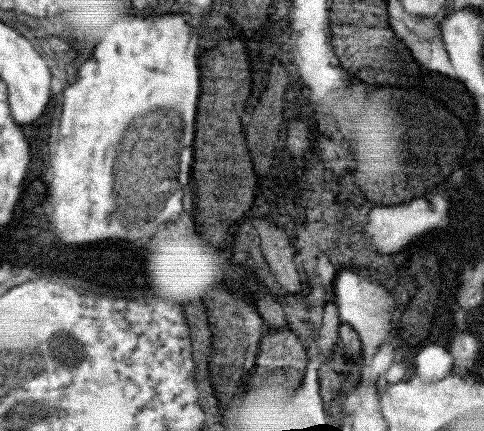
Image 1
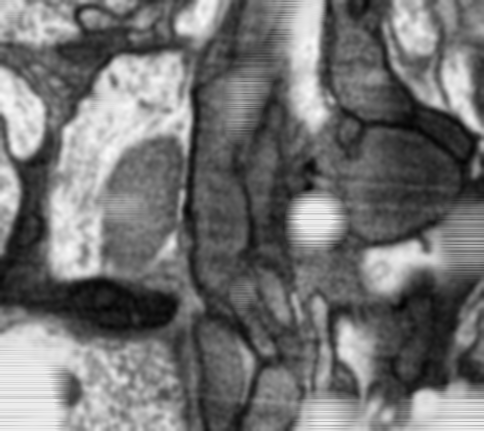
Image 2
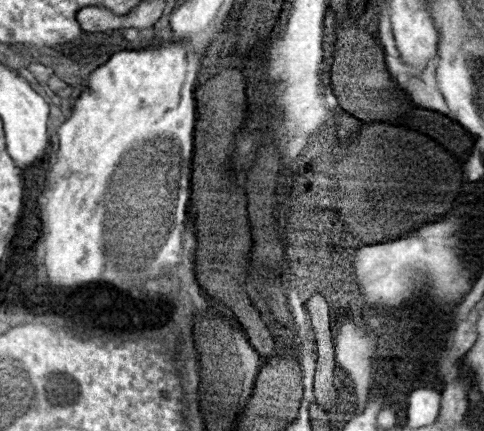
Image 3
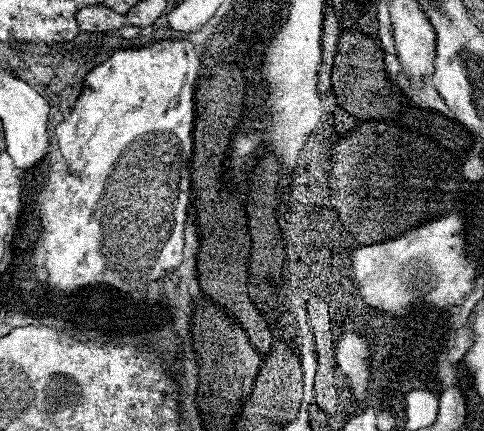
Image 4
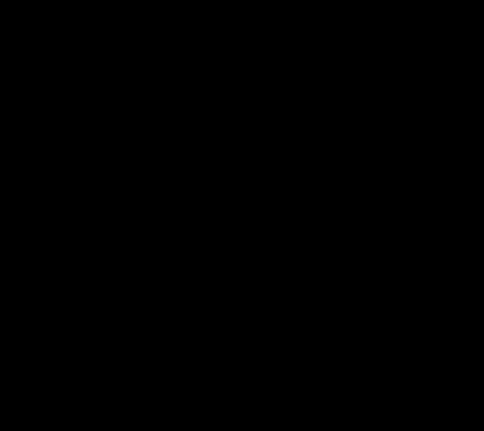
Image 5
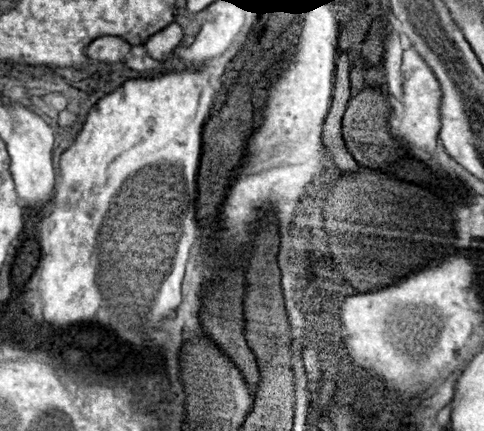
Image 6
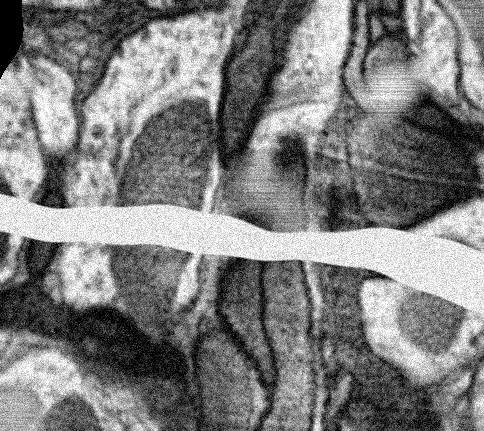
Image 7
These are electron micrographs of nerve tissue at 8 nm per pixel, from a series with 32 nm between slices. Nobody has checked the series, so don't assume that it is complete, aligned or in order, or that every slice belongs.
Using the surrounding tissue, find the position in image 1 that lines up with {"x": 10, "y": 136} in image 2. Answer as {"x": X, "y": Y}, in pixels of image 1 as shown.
{"x": 13, "y": 100}

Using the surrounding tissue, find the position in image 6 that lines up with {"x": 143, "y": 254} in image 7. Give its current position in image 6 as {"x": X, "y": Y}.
{"x": 126, "y": 267}

